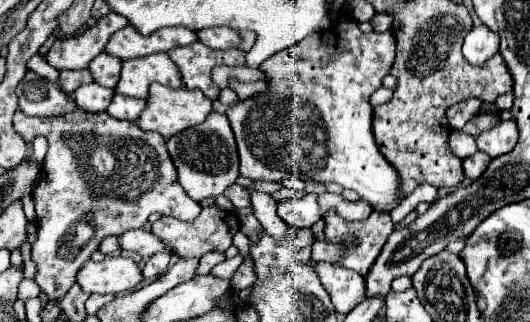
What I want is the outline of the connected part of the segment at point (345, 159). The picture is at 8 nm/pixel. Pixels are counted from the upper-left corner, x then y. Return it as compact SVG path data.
M350 19L350 23L340 23L336 33L314 33L308 41L300 41L262 63L260 69L268 77L270 91L238 101L226 113L238 143L240 175L254 181L284 181L290 177L302 181L332 181L356 191L362 201L378 211L398 207L404 201L402 179L376 145L372 131L374 109L370 105L370 95L382 85L382 79L390 73L394 63L394 45L396 41L390 31L366 35L358 29L356 21Z

